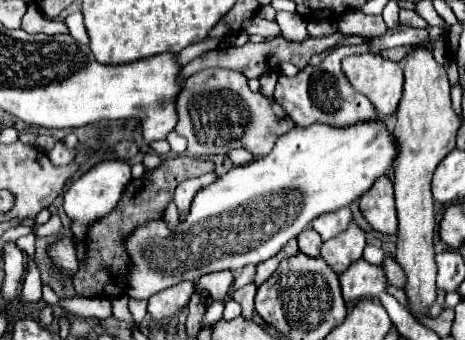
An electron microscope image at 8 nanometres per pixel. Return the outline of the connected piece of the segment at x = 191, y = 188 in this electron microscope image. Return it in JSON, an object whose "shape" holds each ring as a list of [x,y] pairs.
{"shape":[[[206,173],[206,175],[202,175],[202,177],[186,179],[186,181],[182,181],[182,183],[176,187],[174,203],[176,203],[176,207],[178,207],[180,217],[184,217],[184,215],[190,211],[190,203],[192,203],[192,199],[194,199],[194,195],[196,195],[202,187],[206,187],[206,185],[210,185],[210,183],[214,183],[214,181],[216,181],[216,173]]]}

